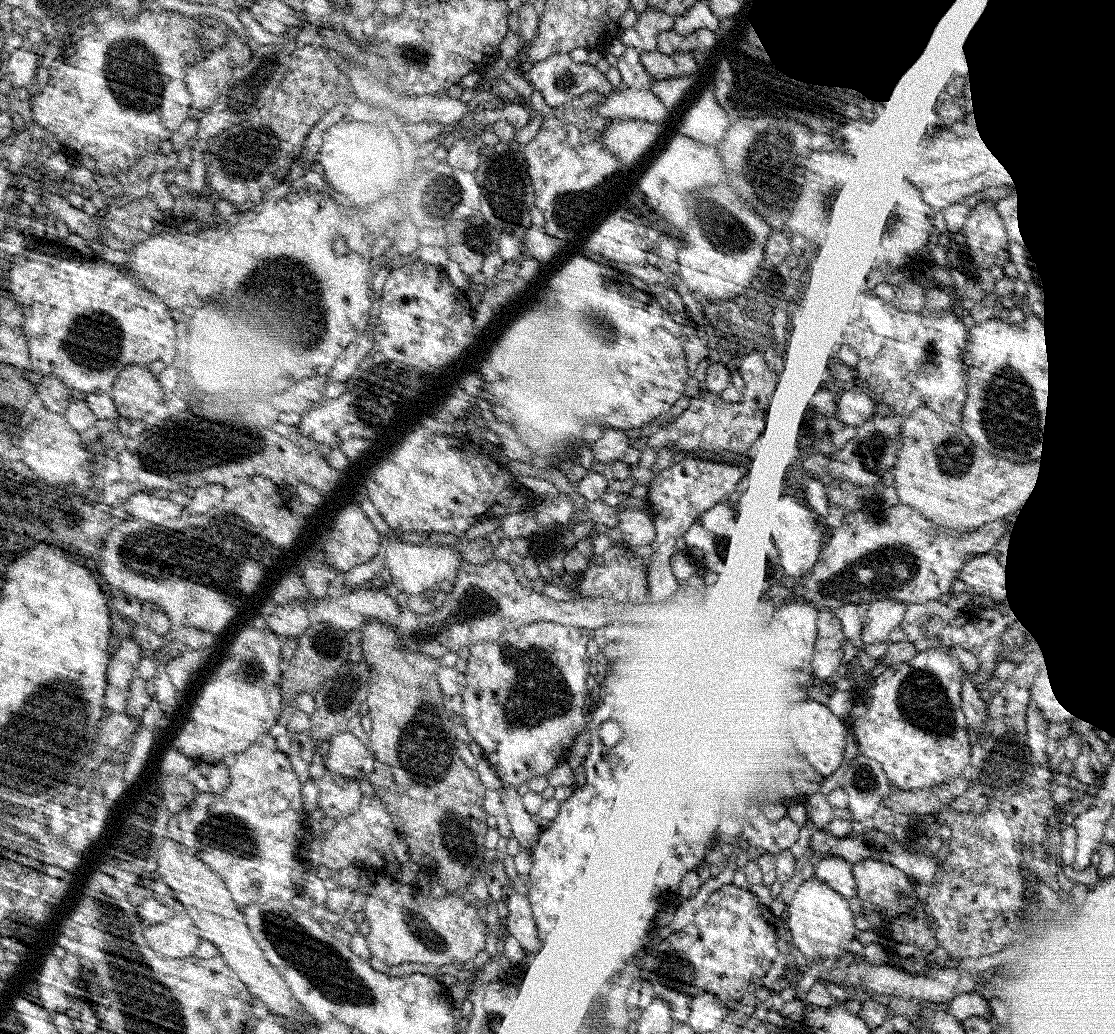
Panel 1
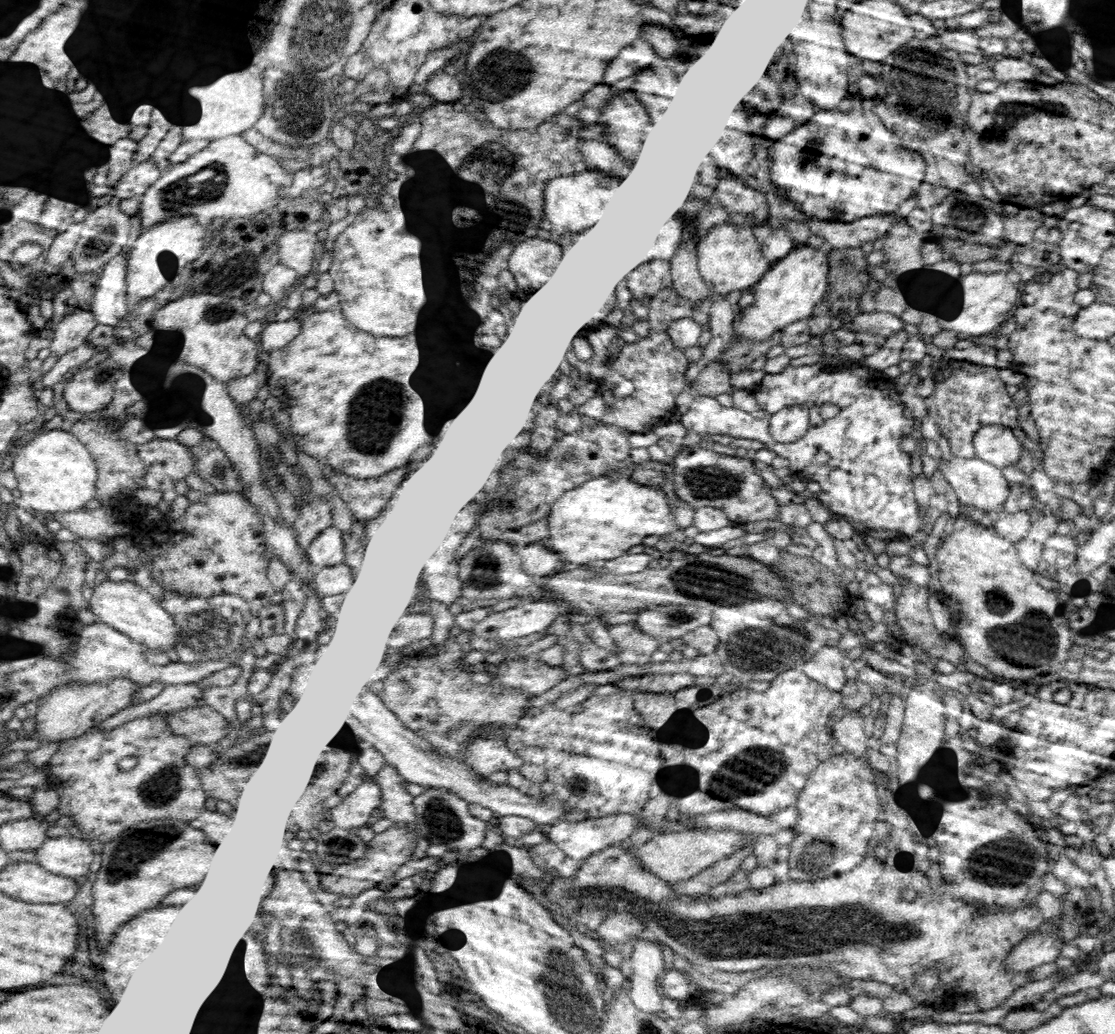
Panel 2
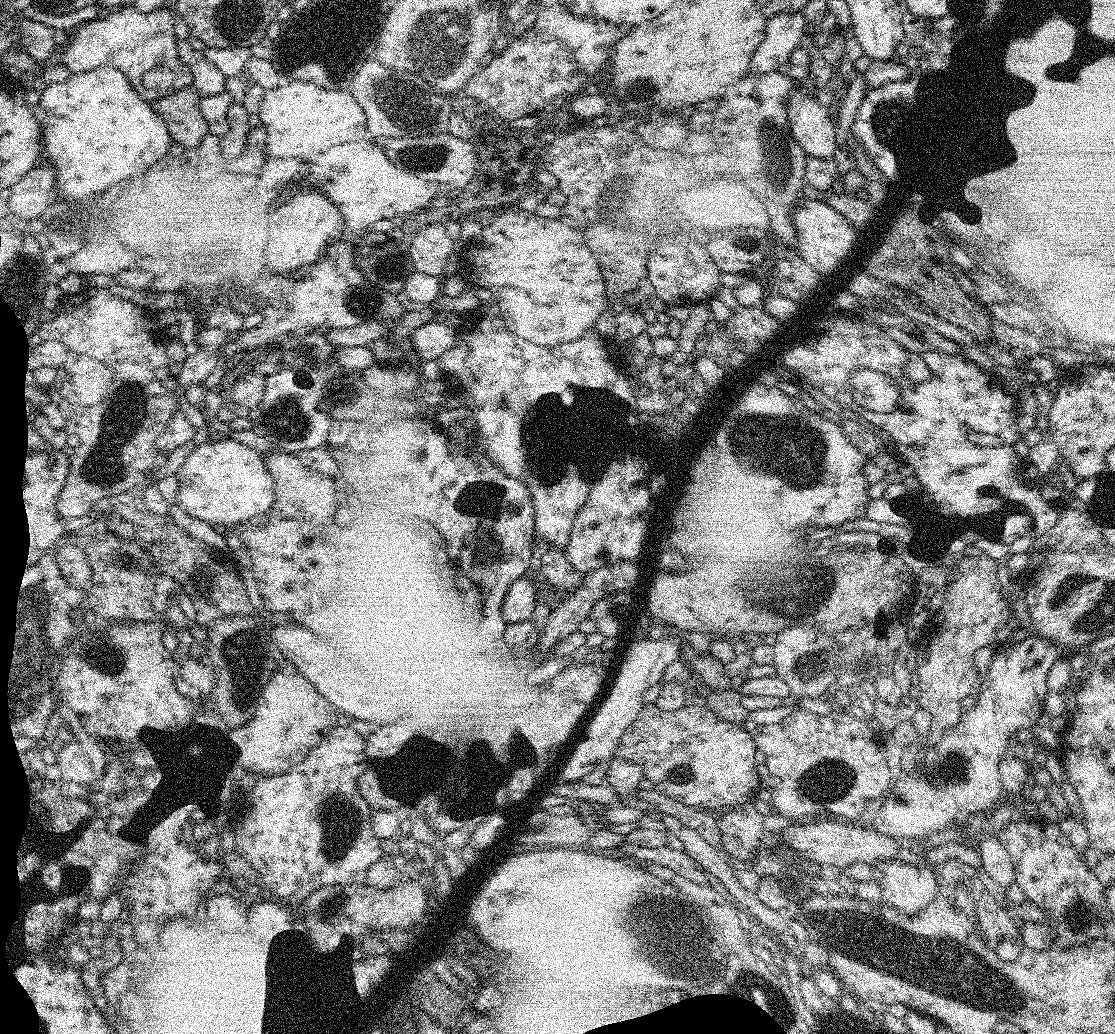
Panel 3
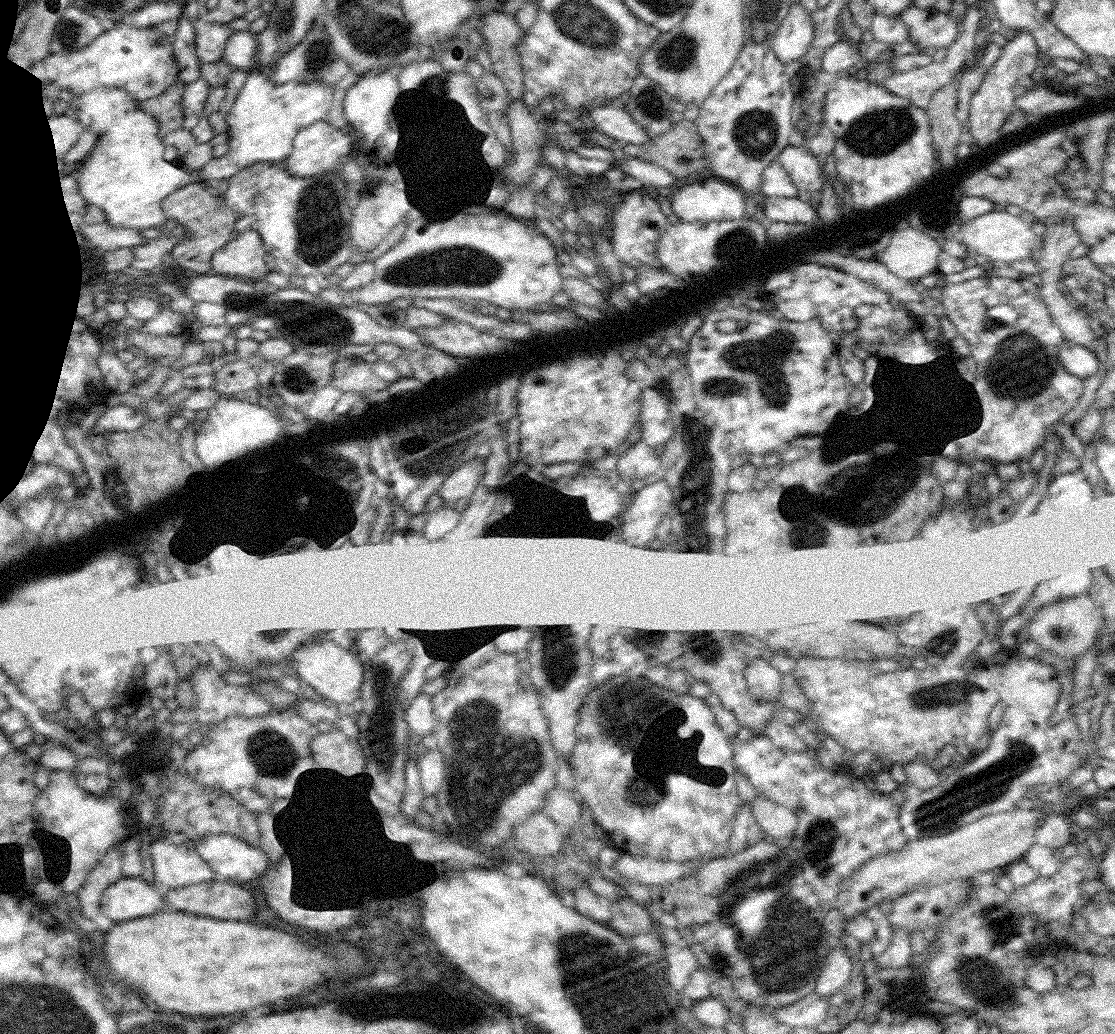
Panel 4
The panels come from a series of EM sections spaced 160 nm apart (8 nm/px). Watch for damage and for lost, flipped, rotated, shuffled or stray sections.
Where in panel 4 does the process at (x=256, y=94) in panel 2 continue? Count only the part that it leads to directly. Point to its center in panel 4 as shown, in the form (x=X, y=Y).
(x=264, y=122)

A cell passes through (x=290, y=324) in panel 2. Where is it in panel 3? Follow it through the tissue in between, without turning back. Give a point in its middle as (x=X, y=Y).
(x=434, y=338)

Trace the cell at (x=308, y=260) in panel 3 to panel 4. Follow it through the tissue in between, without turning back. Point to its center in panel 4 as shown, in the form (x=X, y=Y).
(x=316, y=149)

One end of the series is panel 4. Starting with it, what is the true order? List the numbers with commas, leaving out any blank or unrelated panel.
4, 1, 3, 2

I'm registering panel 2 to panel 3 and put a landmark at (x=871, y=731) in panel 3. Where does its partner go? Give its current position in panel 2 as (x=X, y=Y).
(x=811, y=723)

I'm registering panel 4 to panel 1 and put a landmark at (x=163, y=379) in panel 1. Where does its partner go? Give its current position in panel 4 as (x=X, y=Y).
(x=322, y=720)

